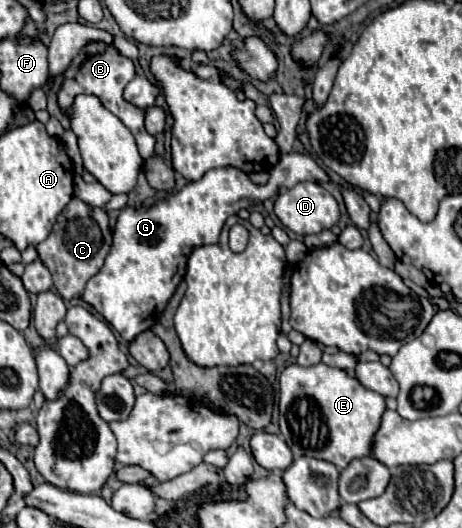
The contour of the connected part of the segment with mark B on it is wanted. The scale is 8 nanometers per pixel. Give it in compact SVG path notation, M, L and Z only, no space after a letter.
M91 41L79 51L79 55L63 71L63 83L57 93L57 103L59 103L61 111L67 117L71 117L73 101L77 95L95 95L105 109L109 109L113 115L117 115L125 123L125 127L133 133L133 137L137 141L141 157L149 159L155 151L155 135L151 135L145 129L145 109L139 109L137 105L125 101L125 97L123 97L123 91L133 77L135 77L135 63L129 57L121 55L113 45L107 45L101 41Z

